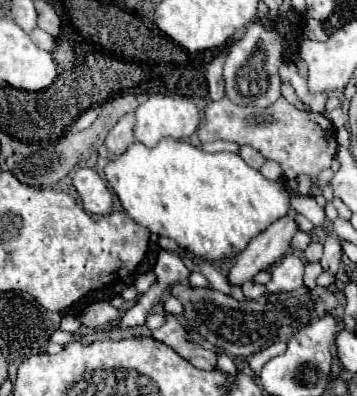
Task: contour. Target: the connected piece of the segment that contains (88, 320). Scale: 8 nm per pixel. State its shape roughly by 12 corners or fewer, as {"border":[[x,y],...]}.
{"border":[[108,302],[90,304],[80,322],[92,330],[118,318]]}

